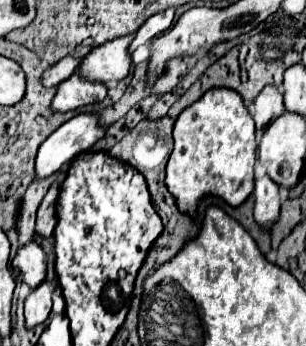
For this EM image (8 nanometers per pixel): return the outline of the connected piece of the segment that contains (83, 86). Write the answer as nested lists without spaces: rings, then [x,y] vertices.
[[[71,75],[57,87],[57,95],[51,103],[55,111],[71,111],[83,105],[99,103],[107,95],[107,85],[99,81],[83,79],[81,75]]]

